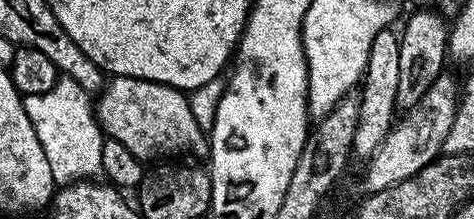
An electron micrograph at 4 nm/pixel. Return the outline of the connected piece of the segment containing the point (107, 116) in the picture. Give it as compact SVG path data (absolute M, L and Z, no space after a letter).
M114 76L105 81L102 91L96 96L98 125L109 139L132 150L132 154L143 162L178 158L181 152L191 152L194 155L191 157L202 158L208 152L208 136L204 128L202 132L198 125L198 116L186 101L186 96L185 91L166 84L141 80L135 76Z

